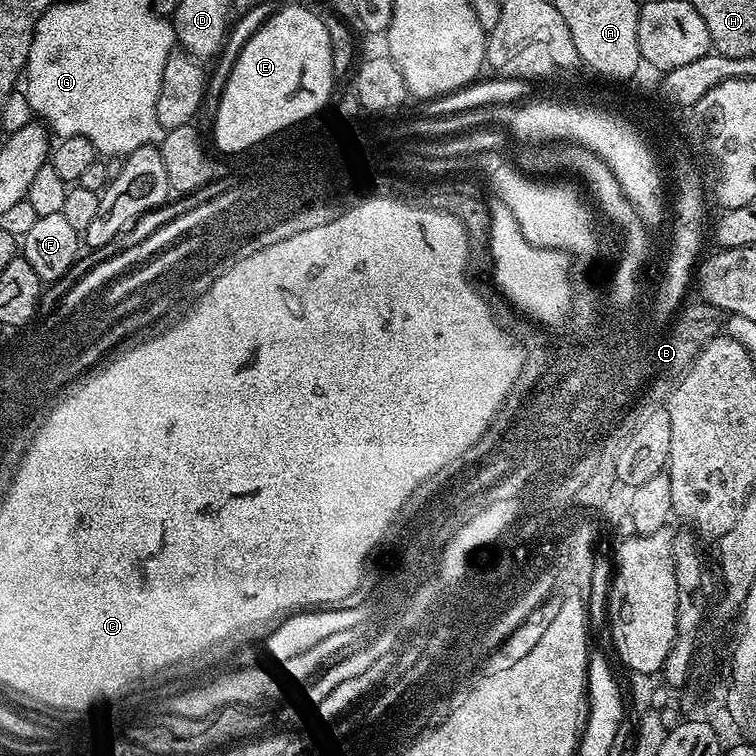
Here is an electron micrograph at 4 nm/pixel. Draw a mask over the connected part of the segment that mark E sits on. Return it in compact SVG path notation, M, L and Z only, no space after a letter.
M288 4L278 9L237 54L216 108L216 125L212 128L211 139L214 144L224 144L224 148L244 148L244 144L252 144L256 136L280 128L280 124L288 124L288 120L300 120L300 116L310 119L308 112L319 110L320 104L324 104L324 96L333 96L332 83L332 39L325 17L300 4Z

